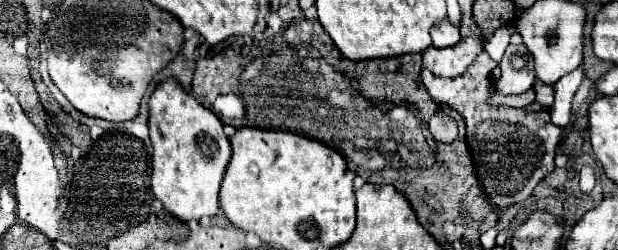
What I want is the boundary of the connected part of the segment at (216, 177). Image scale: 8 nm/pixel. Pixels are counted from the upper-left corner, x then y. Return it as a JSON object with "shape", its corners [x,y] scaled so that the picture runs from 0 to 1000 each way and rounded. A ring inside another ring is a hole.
{"shape":[[[265,316],[239,420],[248,588],[243,728],[249,788],[291,884],[346,868],[356,836],[353,764],[372,644],[372,564],[359,524],[359,484],[304,380],[285,316]]]}

